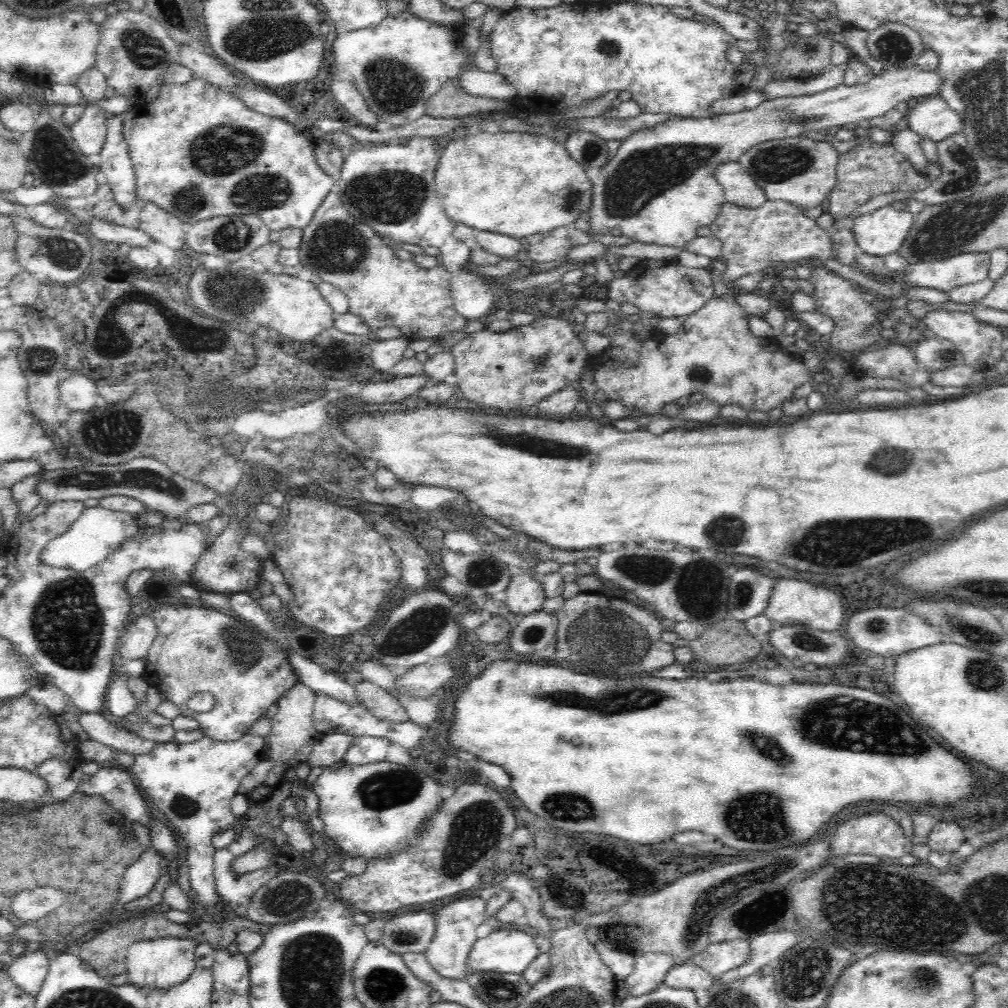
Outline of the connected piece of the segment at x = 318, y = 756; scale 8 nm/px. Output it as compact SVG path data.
M344 733L322 734L314 744L308 761L313 766L332 766L344 760L343 756L354 747L355 737Z

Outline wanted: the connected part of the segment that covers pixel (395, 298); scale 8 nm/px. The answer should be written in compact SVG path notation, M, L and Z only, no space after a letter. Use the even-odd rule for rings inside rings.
M337 189L318 207L310 224L301 229L298 247L299 264L302 264L304 269L318 274L322 282L339 288L348 299L350 312L359 316L364 324L369 326L370 331L383 326L394 327L400 331L401 337L411 342L418 342L418 340L460 334L473 321L460 315L454 308L450 292L451 275L444 270L444 266L439 264L427 269L414 261L399 258L393 244L348 212Z

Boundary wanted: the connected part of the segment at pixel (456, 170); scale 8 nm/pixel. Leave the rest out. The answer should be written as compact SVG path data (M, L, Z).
M480 132L450 140L441 152L435 172L435 192L450 220L475 231L495 232L510 238L549 234L589 214L593 202L592 183L586 169L576 162L563 142L548 135L526 132Z

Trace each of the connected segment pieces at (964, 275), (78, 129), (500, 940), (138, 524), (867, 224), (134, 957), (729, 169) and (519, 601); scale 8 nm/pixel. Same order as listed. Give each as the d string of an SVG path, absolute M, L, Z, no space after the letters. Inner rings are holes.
M964 253L940 262L918 262L906 266L902 274L912 286L948 292L952 288L989 278L989 253Z
M97 106L85 107L84 116L71 126L73 143L84 156L101 151L105 141L109 115Z
M523 925L492 932L478 939L466 961L469 973L520 974L538 956L532 933Z
M100 505L86 507L71 530L68 530L63 536L52 540L52 542L48 542L46 550L42 552L42 561L47 565L84 572L91 566L102 562L124 540L142 532L144 526L144 519L136 515L112 512Z
M886 205L854 220L858 249L876 256L897 252L908 236L915 215L903 207Z
M160 937L140 940L130 946L125 958L127 984L146 990L170 990L182 986L196 968L196 950L199 942L180 937Z
M739 161L727 162L715 168L716 182L722 187L724 201L744 208L758 208L766 202L762 190L744 170Z
M523 571L511 576L503 600L498 601L508 608L508 612L528 616L542 609L545 598L539 576Z

